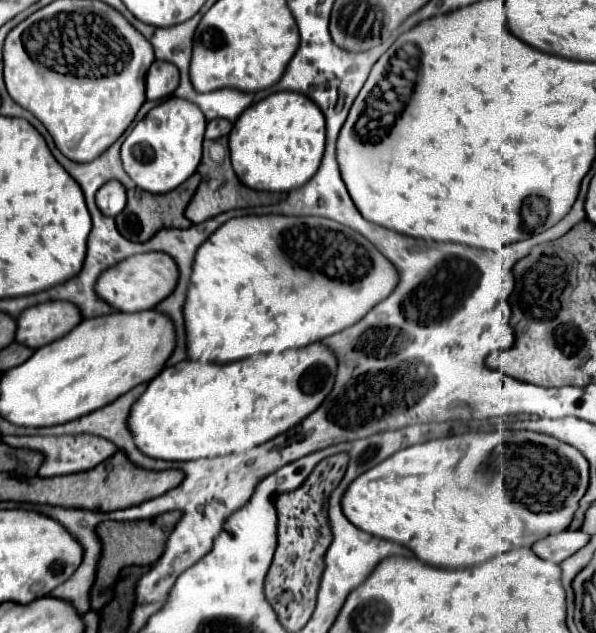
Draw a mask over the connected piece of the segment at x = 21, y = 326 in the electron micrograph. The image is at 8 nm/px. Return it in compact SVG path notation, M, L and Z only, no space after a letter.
M47 301L25 309L17 319L17 341L39 349L63 335L83 321L77 305L67 301Z

